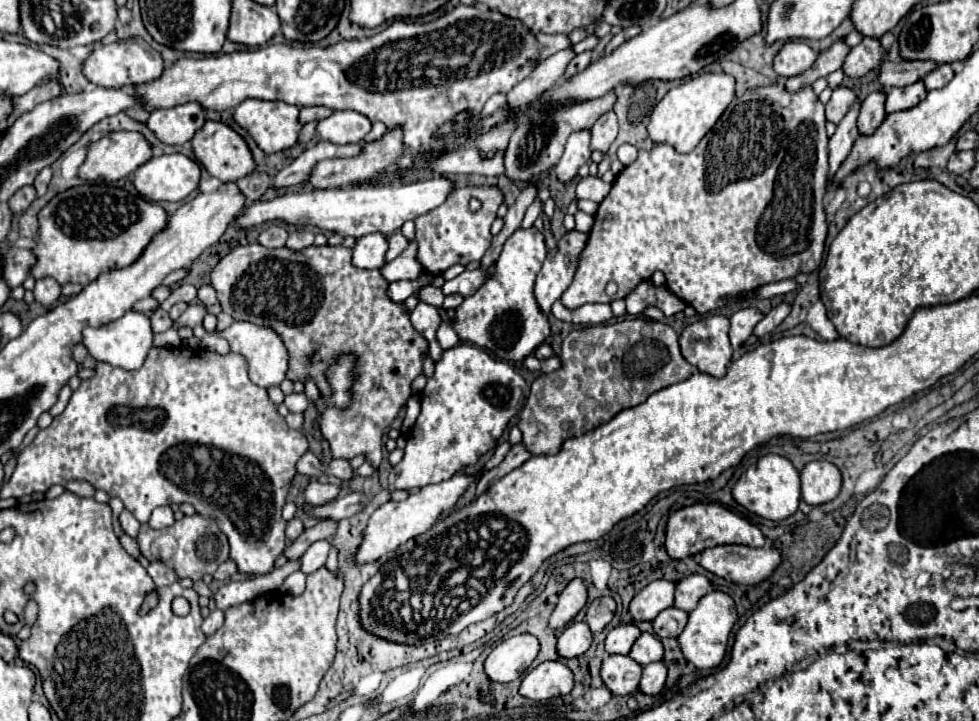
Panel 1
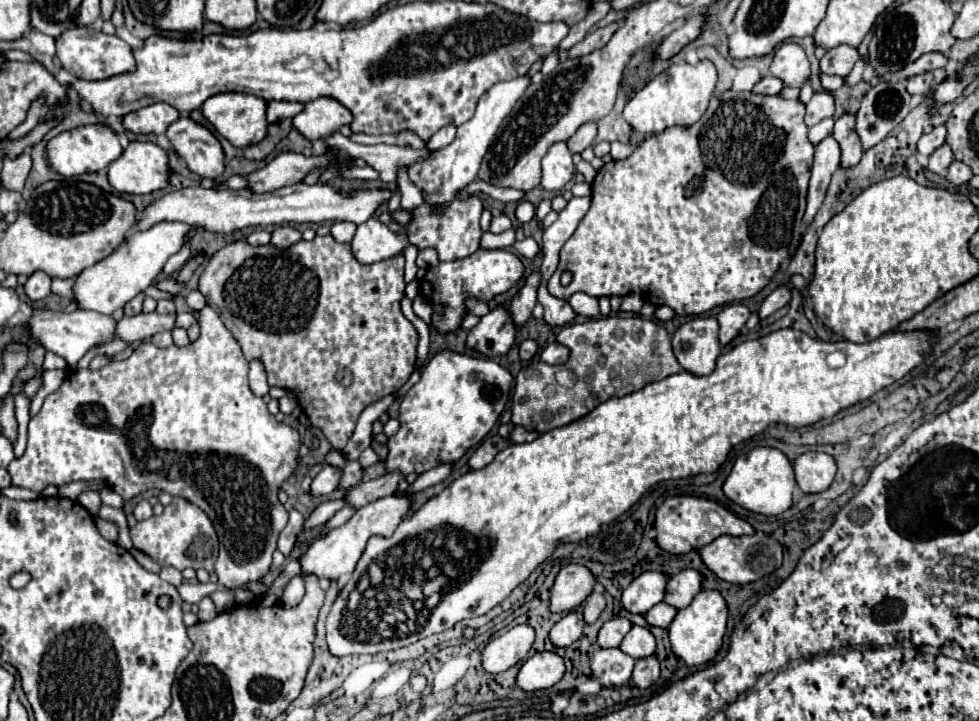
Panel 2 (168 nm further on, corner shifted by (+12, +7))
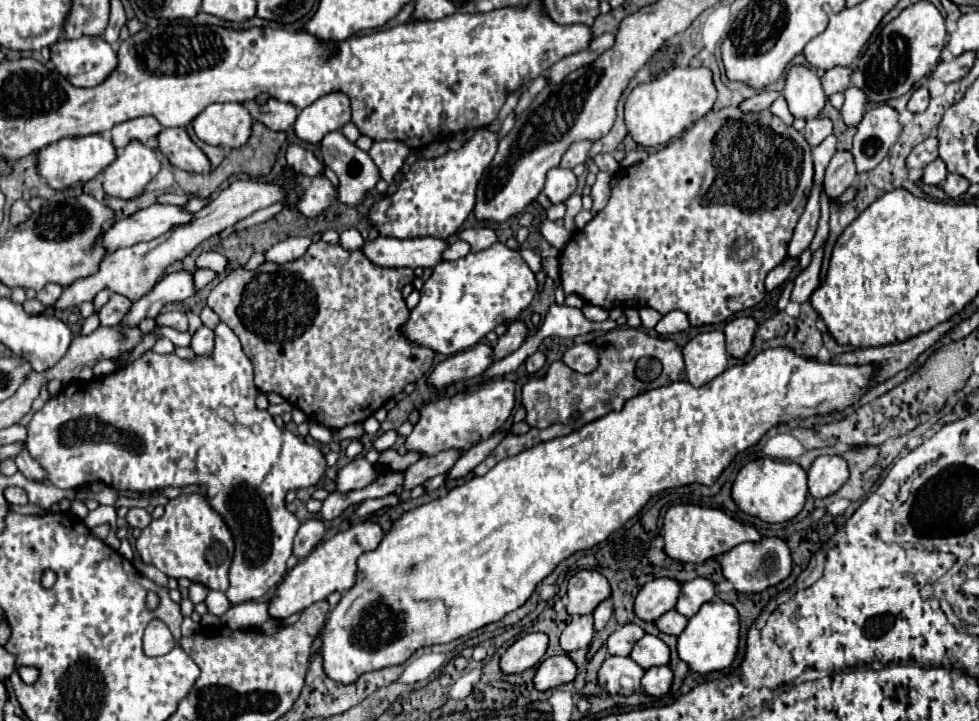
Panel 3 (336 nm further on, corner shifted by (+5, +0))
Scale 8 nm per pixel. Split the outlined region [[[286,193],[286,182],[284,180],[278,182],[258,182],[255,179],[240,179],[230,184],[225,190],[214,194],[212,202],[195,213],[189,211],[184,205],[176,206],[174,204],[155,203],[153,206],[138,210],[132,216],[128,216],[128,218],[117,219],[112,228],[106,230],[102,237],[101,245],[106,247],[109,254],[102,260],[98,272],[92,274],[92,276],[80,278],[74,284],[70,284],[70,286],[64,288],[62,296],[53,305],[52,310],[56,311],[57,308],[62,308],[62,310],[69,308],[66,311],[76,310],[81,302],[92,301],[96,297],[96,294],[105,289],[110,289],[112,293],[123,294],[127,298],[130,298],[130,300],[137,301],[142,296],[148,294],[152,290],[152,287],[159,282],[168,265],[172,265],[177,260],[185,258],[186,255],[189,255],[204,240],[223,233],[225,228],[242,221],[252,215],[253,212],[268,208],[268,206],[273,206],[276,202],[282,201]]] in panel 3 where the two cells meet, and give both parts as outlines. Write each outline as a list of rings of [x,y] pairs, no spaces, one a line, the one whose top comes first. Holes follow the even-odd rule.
[[[255,179],[237,180],[225,190],[214,194],[212,202],[208,206],[204,206],[202,210],[195,212],[192,222],[188,222],[187,225],[175,226],[175,229],[171,229],[167,234],[162,234],[150,242],[119,248],[106,255],[96,274],[80,278],[74,284],[63,289],[62,296],[53,305],[52,310],[56,311],[57,308],[62,308],[62,310],[69,308],[66,311],[76,310],[81,302],[92,301],[96,294],[105,289],[110,289],[112,293],[123,294],[130,300],[137,301],[148,294],[152,287],[159,282],[168,265],[185,258],[204,240],[223,233],[225,228],[242,221],[253,212],[282,201],[286,193],[284,180],[278,182],[258,182]]]
[[[155,203],[128,218],[117,219],[112,228],[104,232],[101,245],[111,253],[119,248],[150,242],[175,229],[175,226],[187,225],[194,217],[195,213],[184,205]]]

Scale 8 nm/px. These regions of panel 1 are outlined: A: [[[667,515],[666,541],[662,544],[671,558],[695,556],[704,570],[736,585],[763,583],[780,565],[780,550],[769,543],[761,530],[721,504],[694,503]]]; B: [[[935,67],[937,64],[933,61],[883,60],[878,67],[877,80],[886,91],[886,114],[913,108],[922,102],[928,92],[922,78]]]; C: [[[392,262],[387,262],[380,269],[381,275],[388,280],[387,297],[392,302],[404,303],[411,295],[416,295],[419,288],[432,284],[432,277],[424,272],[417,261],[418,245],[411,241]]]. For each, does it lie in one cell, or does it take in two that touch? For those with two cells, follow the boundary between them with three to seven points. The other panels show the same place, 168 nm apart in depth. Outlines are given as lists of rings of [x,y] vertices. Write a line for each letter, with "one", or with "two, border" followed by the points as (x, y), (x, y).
A: two, border (769, 543), (760, 547), (751, 547), (739, 543), (713, 545), (706, 547), (696, 557)
B: two, border (921, 80), (901, 87), (888, 87), (885, 90)
C: two, border (423, 270), (415, 279), (395, 280), (388, 283)

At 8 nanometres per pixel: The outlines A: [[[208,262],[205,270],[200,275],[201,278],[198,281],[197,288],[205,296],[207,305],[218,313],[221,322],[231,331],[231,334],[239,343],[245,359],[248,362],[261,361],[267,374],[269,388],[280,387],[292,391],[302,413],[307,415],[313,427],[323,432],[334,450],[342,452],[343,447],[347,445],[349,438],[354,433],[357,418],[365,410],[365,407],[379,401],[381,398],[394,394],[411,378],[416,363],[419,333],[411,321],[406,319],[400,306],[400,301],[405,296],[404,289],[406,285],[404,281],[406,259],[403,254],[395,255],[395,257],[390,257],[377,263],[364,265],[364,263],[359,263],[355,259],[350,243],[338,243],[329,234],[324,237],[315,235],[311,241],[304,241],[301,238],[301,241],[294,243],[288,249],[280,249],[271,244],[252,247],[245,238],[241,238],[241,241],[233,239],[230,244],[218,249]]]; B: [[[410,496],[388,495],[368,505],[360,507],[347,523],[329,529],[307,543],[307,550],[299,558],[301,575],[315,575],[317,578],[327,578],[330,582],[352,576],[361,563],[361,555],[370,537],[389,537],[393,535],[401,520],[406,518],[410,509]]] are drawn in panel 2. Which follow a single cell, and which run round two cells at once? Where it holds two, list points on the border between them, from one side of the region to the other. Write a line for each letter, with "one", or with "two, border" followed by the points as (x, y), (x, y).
A: one
B: one

